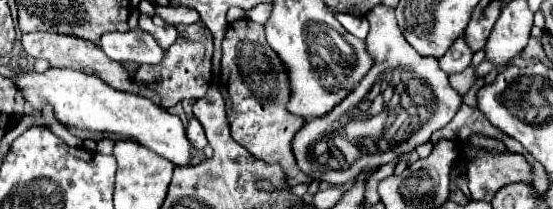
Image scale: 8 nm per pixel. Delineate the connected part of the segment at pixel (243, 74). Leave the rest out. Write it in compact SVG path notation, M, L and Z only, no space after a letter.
M245 18L229 24L223 42L221 80L223 80L221 90L227 104L227 120L231 126L231 136L239 144L243 144L255 158L281 164L291 186L301 182L309 184L311 176L299 170L295 154L291 150L293 136L299 132L305 120L287 110L287 102L291 98L289 74L281 58L267 44L263 24Z

